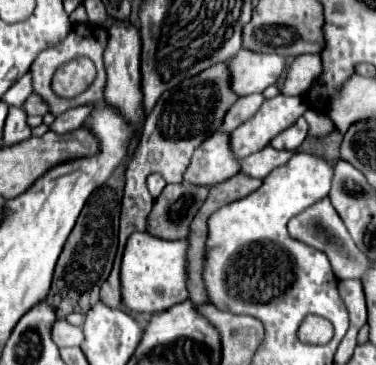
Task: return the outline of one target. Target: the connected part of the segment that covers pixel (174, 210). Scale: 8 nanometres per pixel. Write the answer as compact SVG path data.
M168 184L148 218L148 232L166 240L182 240L190 236L190 222L208 198L206 186Z

